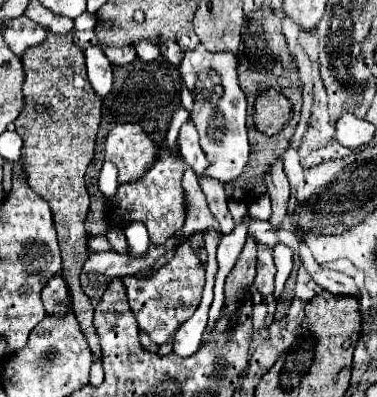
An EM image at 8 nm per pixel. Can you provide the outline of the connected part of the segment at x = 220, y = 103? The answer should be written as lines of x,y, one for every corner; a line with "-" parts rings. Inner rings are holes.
198,44
194,50
188,50
180,66
182,80
186,82
194,98
190,118
198,128
200,146
210,160
206,176
222,182
238,178
250,154
250,144
246,136
246,96
238,86
236,66
238,60
234,54
208,52
202,44

